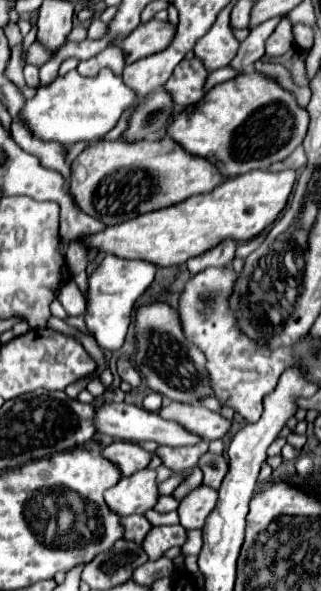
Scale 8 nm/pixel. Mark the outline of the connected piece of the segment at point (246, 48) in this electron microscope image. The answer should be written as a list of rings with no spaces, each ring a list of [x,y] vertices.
[[[274,17],[270,21],[260,23],[258,27],[250,29],[250,35],[240,43],[240,49],[238,49],[236,57],[230,61],[230,67],[236,71],[248,71],[264,55],[264,41],[274,31],[278,21],[280,21],[280,17]]]

